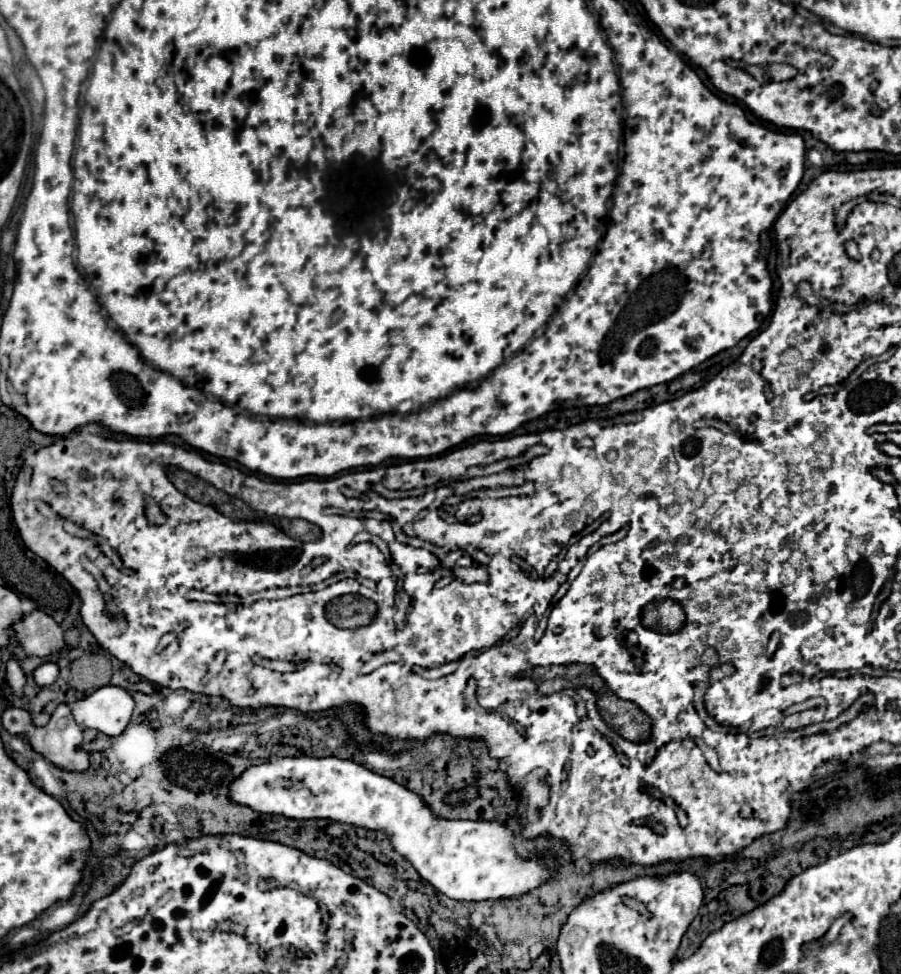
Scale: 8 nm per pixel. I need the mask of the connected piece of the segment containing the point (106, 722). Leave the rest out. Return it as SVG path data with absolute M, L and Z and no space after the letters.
M105 685L101 689L97 689L91 697L83 699L83 701L75 701L73 705L69 705L75 721L79 727L89 727L89 729L97 729L105 735L121 735L121 731L127 727L131 713L135 709L135 699L129 695L127 689L117 687L117 685Z

